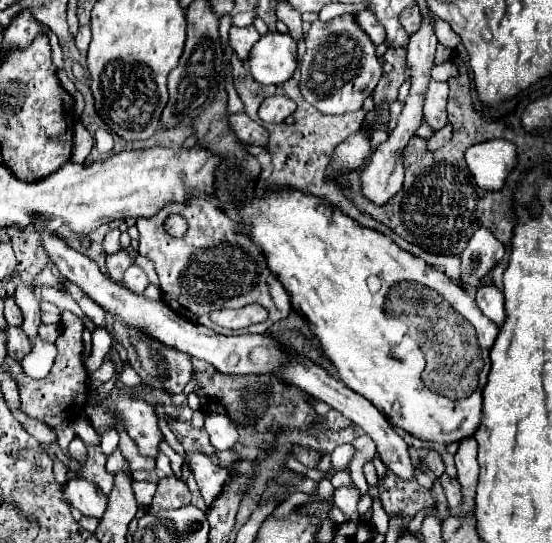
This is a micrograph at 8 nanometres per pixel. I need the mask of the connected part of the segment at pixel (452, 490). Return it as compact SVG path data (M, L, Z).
M443 473L439 477L441 485L443 485L443 491L447 495L447 503L451 509L457 509L461 505L461 487L459 487L459 481L457 479L451 479L447 473Z

